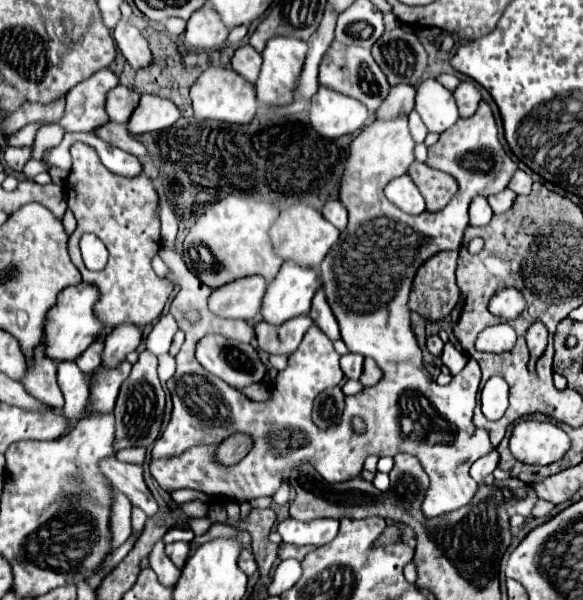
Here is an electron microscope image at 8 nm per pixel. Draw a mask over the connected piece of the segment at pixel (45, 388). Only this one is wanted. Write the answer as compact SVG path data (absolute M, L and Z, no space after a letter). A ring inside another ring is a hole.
M42 344L34 350L34 368L26 372L22 384L38 400L52 408L62 408L62 392L56 384L56 362L46 358Z

